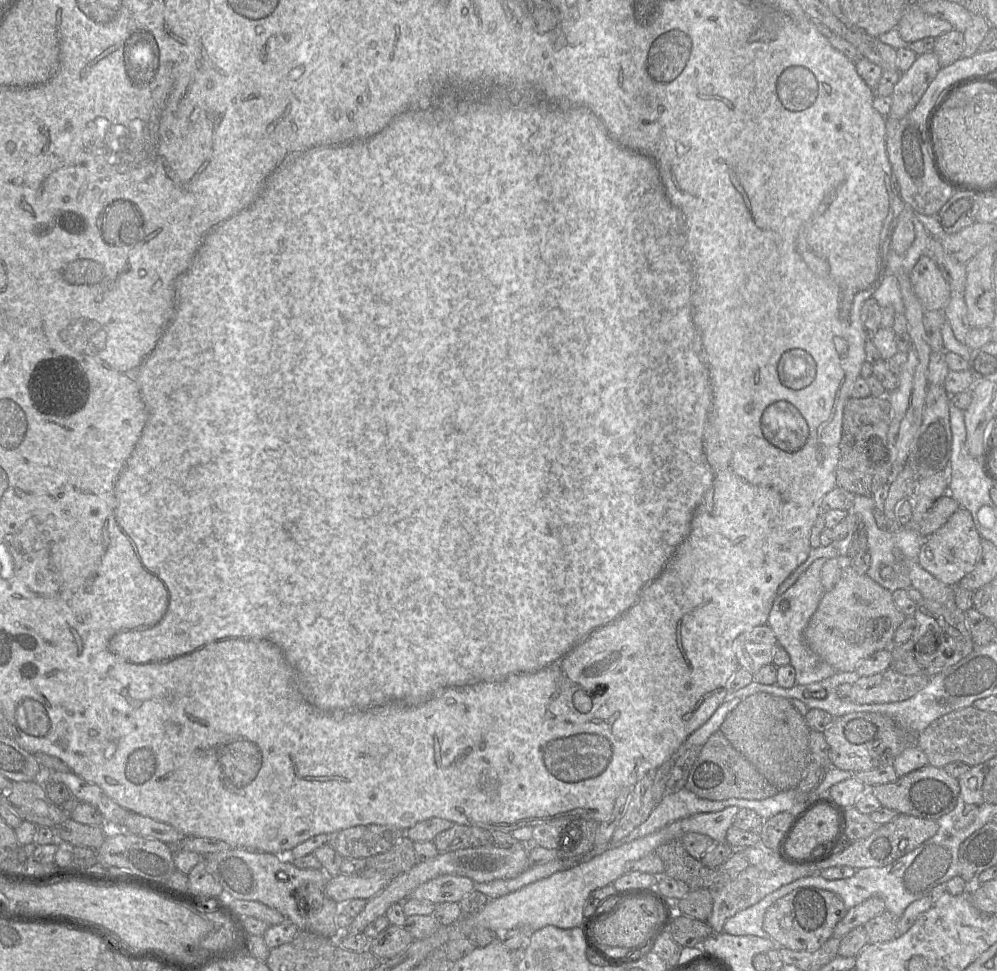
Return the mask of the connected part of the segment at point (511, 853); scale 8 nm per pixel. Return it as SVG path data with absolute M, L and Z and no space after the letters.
M490 844L439 853L424 862L418 862L409 871L391 879L389 884L382 891L368 899L362 912L353 918L348 930L341 931L341 933L363 932L376 918L385 915L391 905L405 900L419 885L441 875L461 875L479 883L515 878L530 867L529 845L530 844L523 844L521 848L502 848Z

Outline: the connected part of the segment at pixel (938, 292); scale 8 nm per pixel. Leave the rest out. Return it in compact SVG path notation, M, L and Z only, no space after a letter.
M928 253L922 255L913 267L910 280L924 311L943 311L950 301L951 289Z

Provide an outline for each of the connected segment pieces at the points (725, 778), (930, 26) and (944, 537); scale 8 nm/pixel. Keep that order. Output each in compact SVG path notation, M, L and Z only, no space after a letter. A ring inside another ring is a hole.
M720 730L712 734L702 746L689 773L685 788L700 798L712 801L729 798L763 800L779 792L752 763L732 746Z
M907 1L896 29L904 41L911 43L926 37L936 38L953 27L949 22L923 12L919 4Z
M959 507L942 527L924 539L918 563L940 582L955 587L975 567L981 554L981 539L971 513Z

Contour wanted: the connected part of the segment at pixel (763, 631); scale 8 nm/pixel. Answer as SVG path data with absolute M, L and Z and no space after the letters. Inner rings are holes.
M767 623L739 634L733 642L733 650L740 667L754 674L774 658L777 638Z

